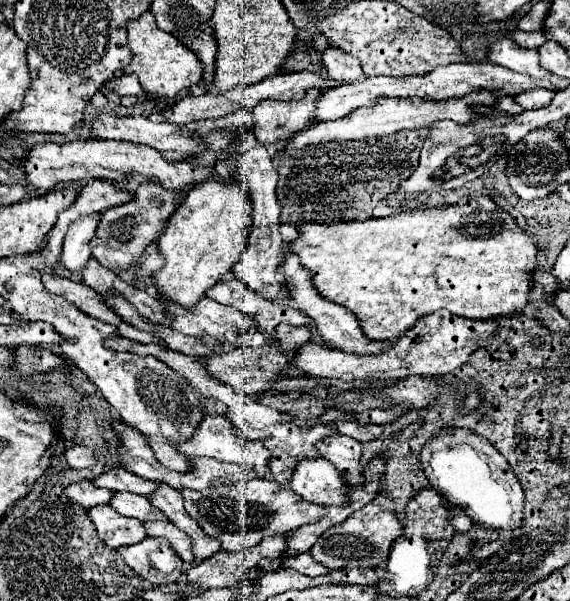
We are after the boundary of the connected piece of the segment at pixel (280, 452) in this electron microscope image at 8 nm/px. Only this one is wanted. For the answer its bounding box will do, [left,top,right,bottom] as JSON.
[262,424,338,486]

